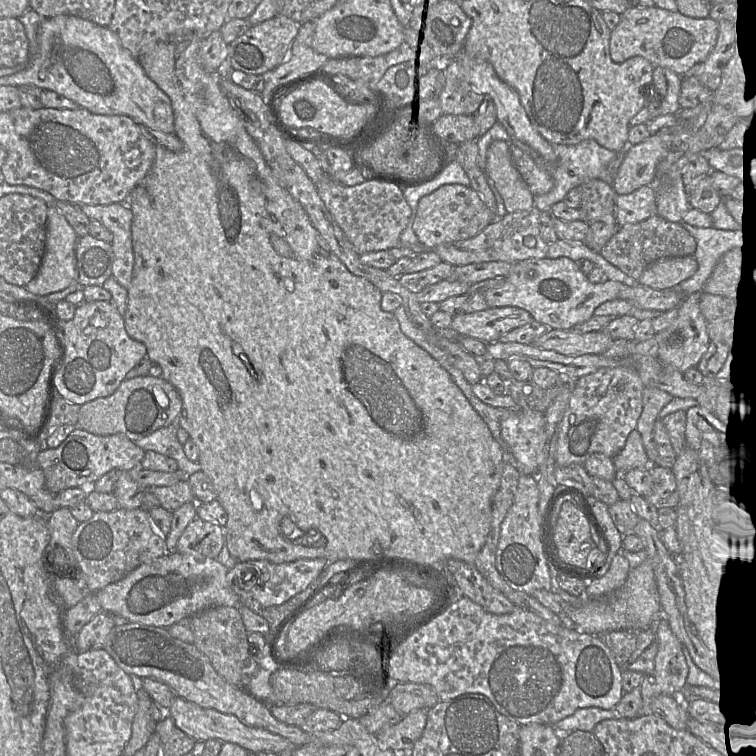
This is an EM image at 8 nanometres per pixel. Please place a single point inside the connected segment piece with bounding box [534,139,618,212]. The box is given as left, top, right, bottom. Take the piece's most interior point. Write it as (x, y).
(576, 164)

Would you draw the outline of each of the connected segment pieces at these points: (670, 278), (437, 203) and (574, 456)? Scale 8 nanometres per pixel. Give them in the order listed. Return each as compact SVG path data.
M693 256L661 259L649 265L636 284L653 290L667 290L693 276L697 269L698 263Z
M445 184L419 200L412 228L419 246L423 250L431 250L438 245L474 237L496 218L495 213L470 186Z
M632 367L601 368L576 380L563 420L558 426L555 463L558 467L573 464L583 465L594 453L614 458L625 446L628 436L636 430L638 419L643 410L644 385L638 372Z

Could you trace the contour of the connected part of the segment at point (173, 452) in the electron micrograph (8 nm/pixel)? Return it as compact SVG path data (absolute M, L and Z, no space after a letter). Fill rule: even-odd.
M171 424L159 428L150 435L134 441L144 451L154 451L174 459L178 464L178 470L188 477L201 470L198 461L190 461L185 453L183 445L177 438L177 424Z

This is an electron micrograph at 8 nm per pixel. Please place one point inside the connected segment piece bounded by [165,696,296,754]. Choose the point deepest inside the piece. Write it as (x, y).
(200, 723)

